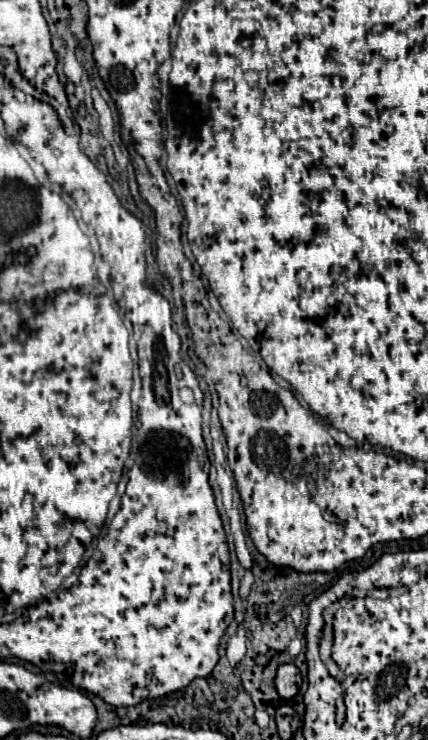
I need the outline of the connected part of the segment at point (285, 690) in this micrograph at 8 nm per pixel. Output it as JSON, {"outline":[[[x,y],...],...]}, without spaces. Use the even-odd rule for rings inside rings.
{"outline":[[[284,663],[278,667],[276,689],[282,699],[292,699],[302,685],[302,675],[294,663]]]}

